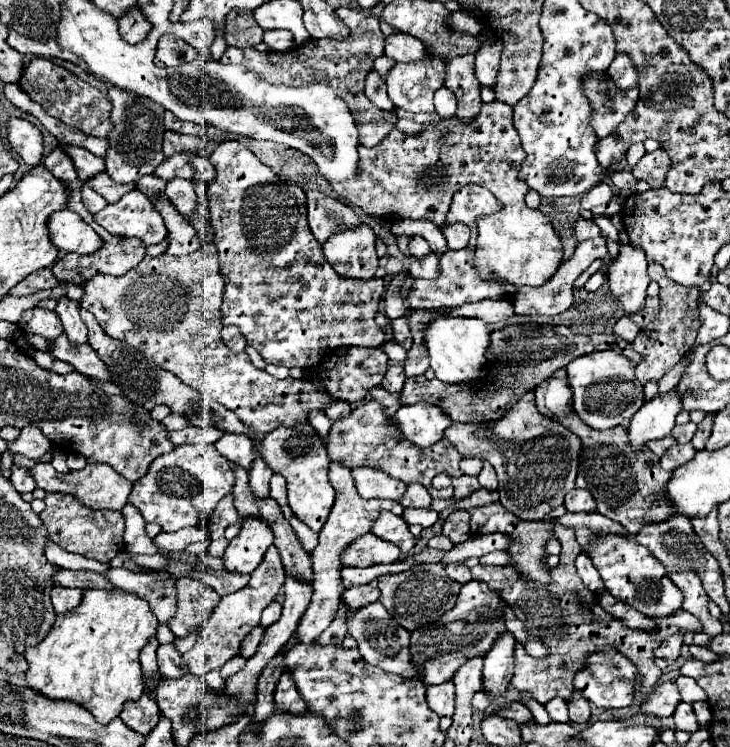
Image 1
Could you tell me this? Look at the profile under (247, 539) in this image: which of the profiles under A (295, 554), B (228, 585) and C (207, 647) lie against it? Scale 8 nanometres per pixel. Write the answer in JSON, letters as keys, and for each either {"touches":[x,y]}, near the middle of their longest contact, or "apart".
{"A":{"touches":[271,529]},"B":{"touches":[238,573]},"C":{"touches":[262,557]}}

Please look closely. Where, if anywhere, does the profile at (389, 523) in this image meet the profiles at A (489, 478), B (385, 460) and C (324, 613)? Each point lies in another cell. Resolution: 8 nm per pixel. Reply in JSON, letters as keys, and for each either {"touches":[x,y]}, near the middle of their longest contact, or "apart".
{"A":"apart","B":"apart","C":{"touches":[379,514]}}

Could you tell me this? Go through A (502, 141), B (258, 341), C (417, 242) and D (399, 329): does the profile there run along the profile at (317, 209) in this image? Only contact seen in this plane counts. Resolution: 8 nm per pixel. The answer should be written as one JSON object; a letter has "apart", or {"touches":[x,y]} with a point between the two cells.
{"A":{"touches":[343,198]},"B":{"touches":[307,221]},"C":"apart","D":"apart"}

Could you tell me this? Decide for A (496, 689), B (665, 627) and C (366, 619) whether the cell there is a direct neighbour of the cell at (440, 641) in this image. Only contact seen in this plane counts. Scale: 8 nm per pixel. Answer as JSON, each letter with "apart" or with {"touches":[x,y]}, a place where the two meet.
{"A":{"touches":[493,642]},"B":{"touches":[489,589]},"C":{"touches":[411,659]}}

